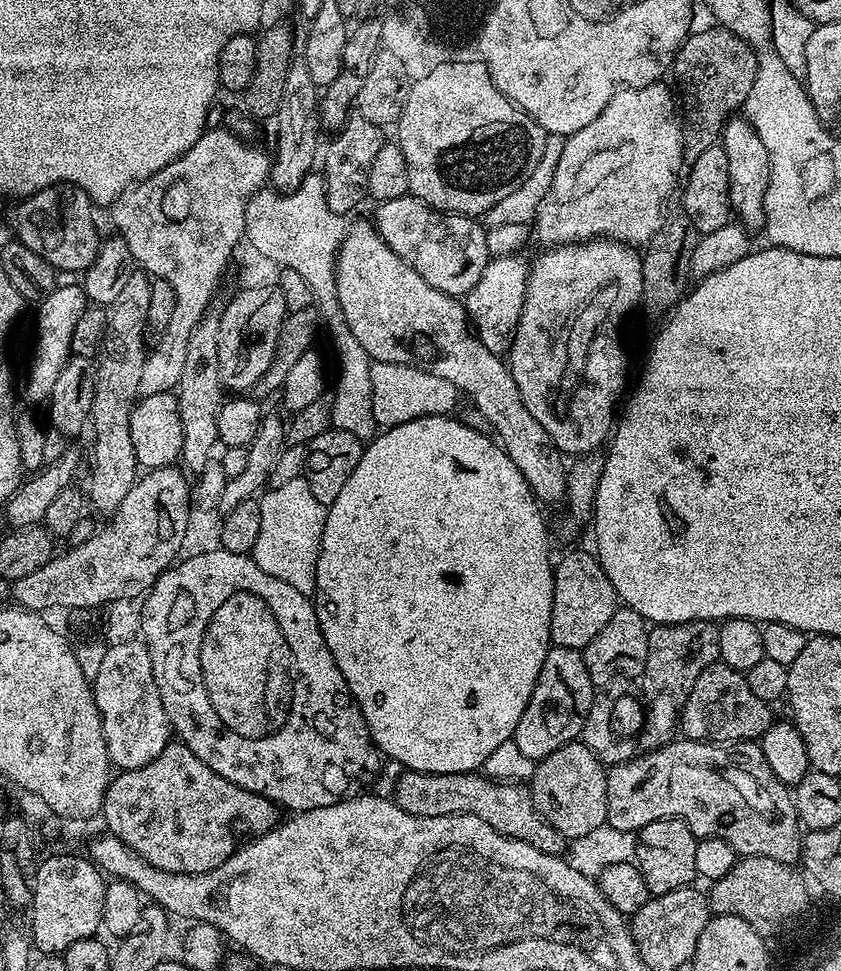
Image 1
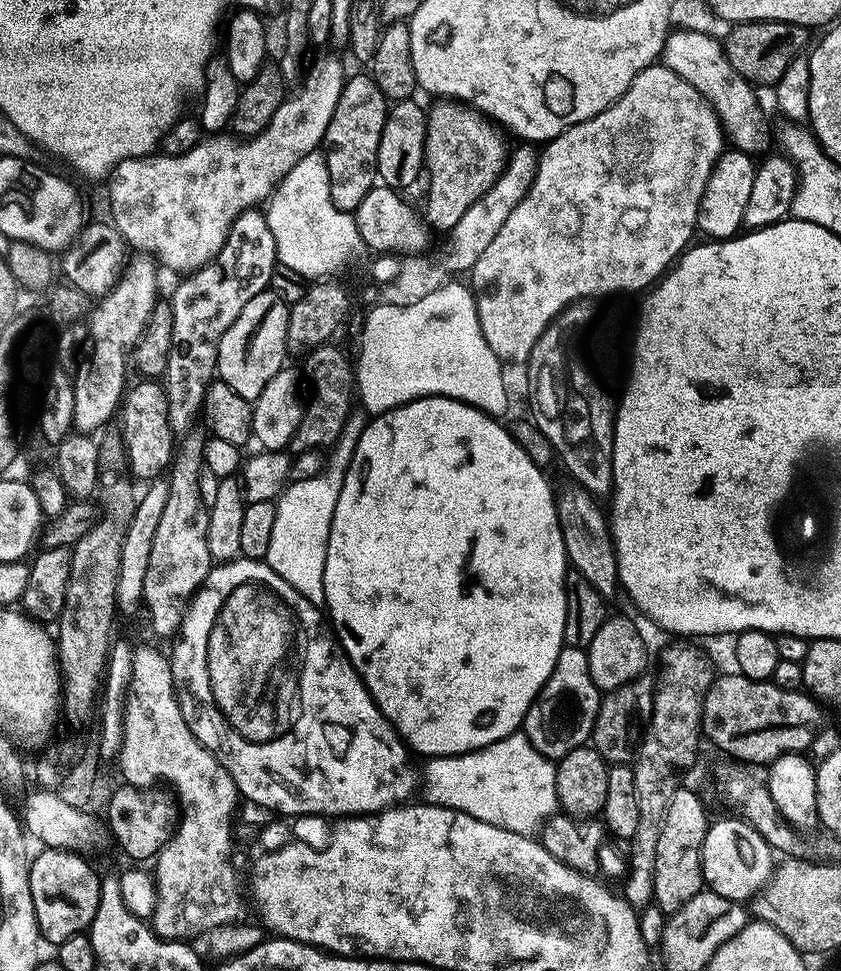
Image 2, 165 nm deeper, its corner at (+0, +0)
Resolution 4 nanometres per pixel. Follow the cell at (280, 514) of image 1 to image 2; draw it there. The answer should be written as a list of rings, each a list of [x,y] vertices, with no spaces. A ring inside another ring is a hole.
[[[320,477],[292,480],[296,488],[289,483],[292,496],[280,493],[275,501],[274,530],[270,533],[270,546],[266,562],[298,594],[302,594],[311,604],[317,606],[324,603],[324,563],[326,562],[326,546],[330,538],[330,522],[334,518],[334,506],[338,502],[336,480],[324,488],[324,496],[320,496]]]

